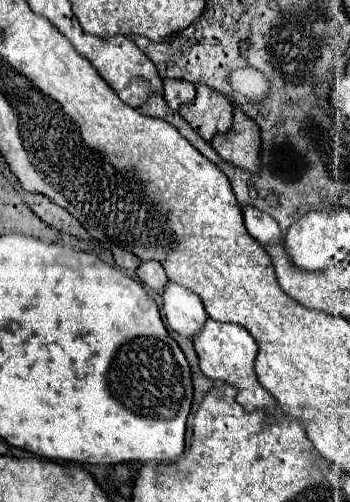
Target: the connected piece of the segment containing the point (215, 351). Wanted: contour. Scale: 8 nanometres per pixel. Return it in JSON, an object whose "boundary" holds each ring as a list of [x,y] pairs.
{"boundary":[[[212,318],[206,320],[206,326],[202,328],[202,334],[194,338],[194,348],[200,358],[200,370],[210,380],[222,380],[226,384],[232,384],[238,390],[238,404],[246,412],[264,410],[266,418],[274,418],[276,414],[276,400],[260,386],[256,372],[254,372],[254,358],[256,358],[256,342],[250,336],[250,332],[238,324],[222,324]]]}

